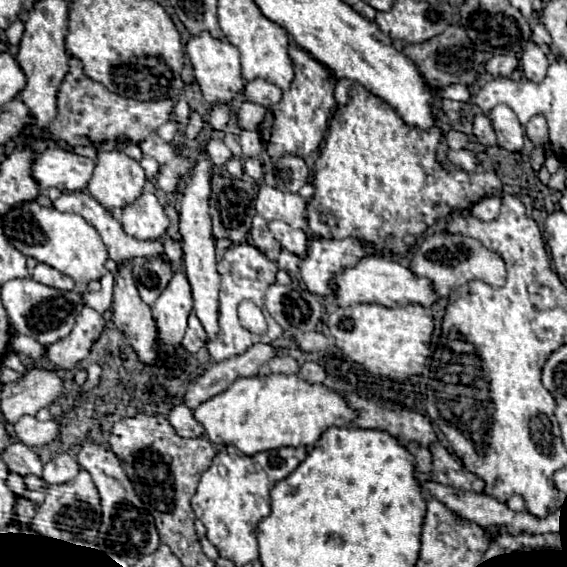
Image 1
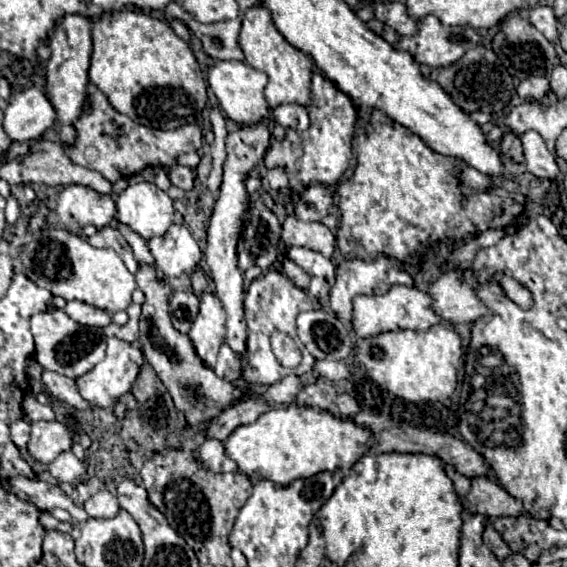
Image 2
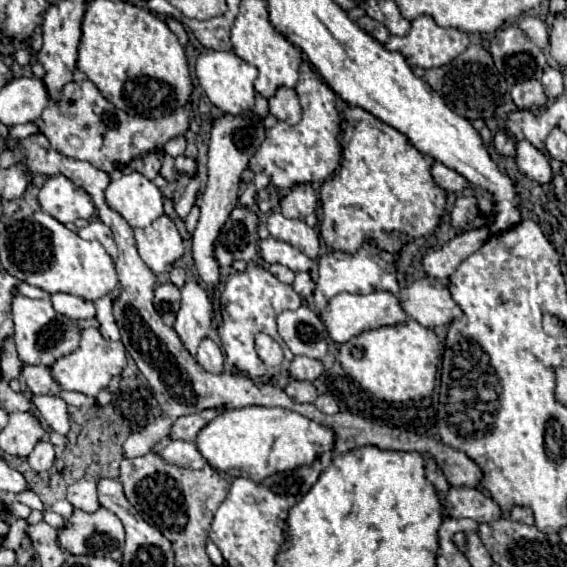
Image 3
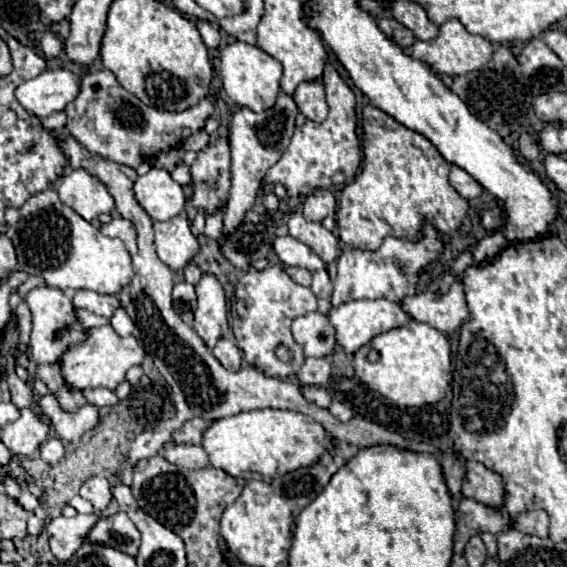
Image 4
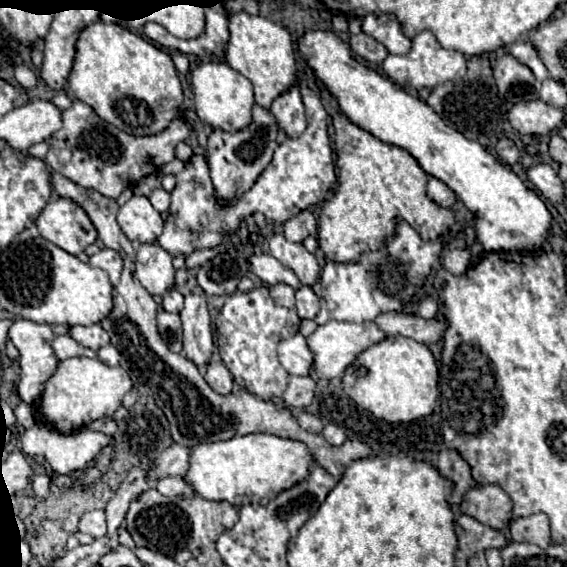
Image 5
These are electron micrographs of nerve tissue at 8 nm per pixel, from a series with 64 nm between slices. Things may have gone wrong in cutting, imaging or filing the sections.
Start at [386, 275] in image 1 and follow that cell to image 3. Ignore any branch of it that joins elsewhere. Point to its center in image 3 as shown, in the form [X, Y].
[348, 315]

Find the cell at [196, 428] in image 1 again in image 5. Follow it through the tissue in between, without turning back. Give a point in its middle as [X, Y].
[170, 486]

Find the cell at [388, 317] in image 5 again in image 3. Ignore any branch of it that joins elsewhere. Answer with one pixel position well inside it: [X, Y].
[428, 300]

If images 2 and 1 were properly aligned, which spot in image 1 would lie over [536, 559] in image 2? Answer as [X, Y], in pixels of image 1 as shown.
[497, 537]

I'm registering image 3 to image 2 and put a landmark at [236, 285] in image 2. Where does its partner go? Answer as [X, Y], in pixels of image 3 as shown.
[220, 280]

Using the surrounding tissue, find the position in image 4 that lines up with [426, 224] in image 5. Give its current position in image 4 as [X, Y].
[443, 211]

